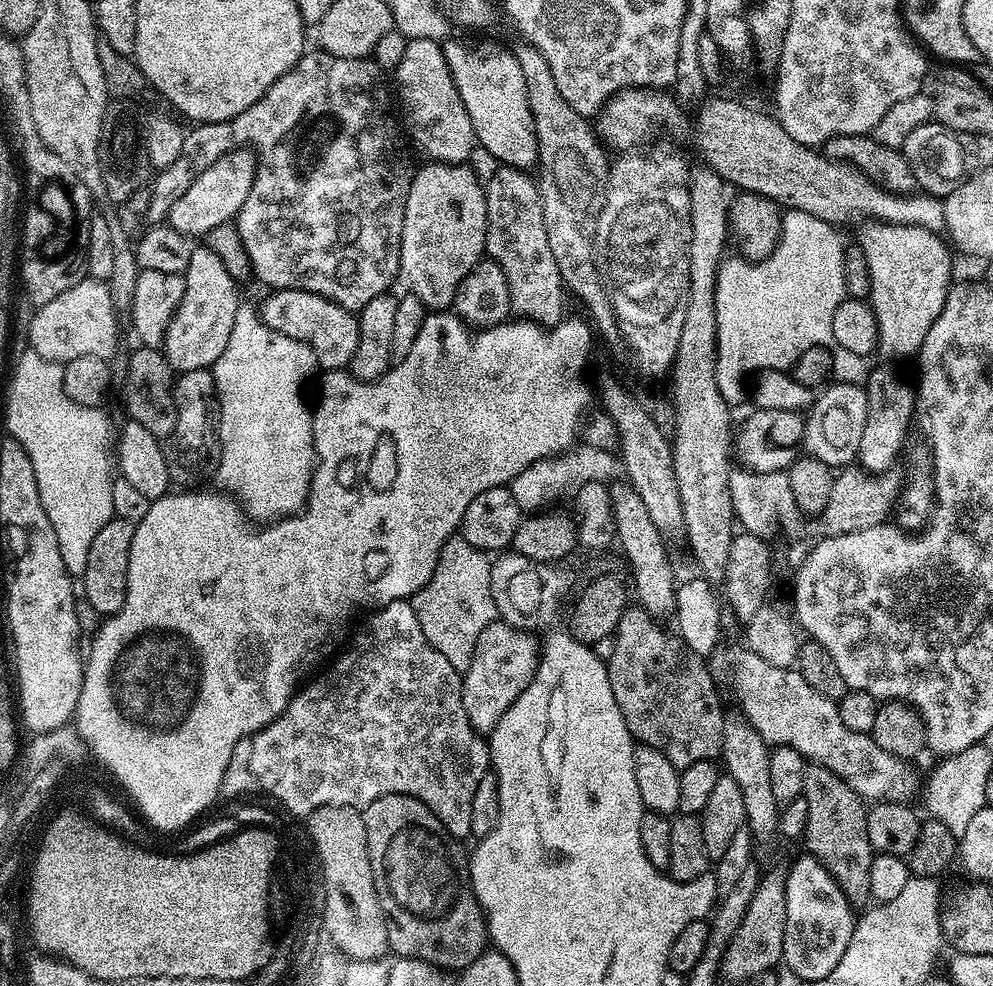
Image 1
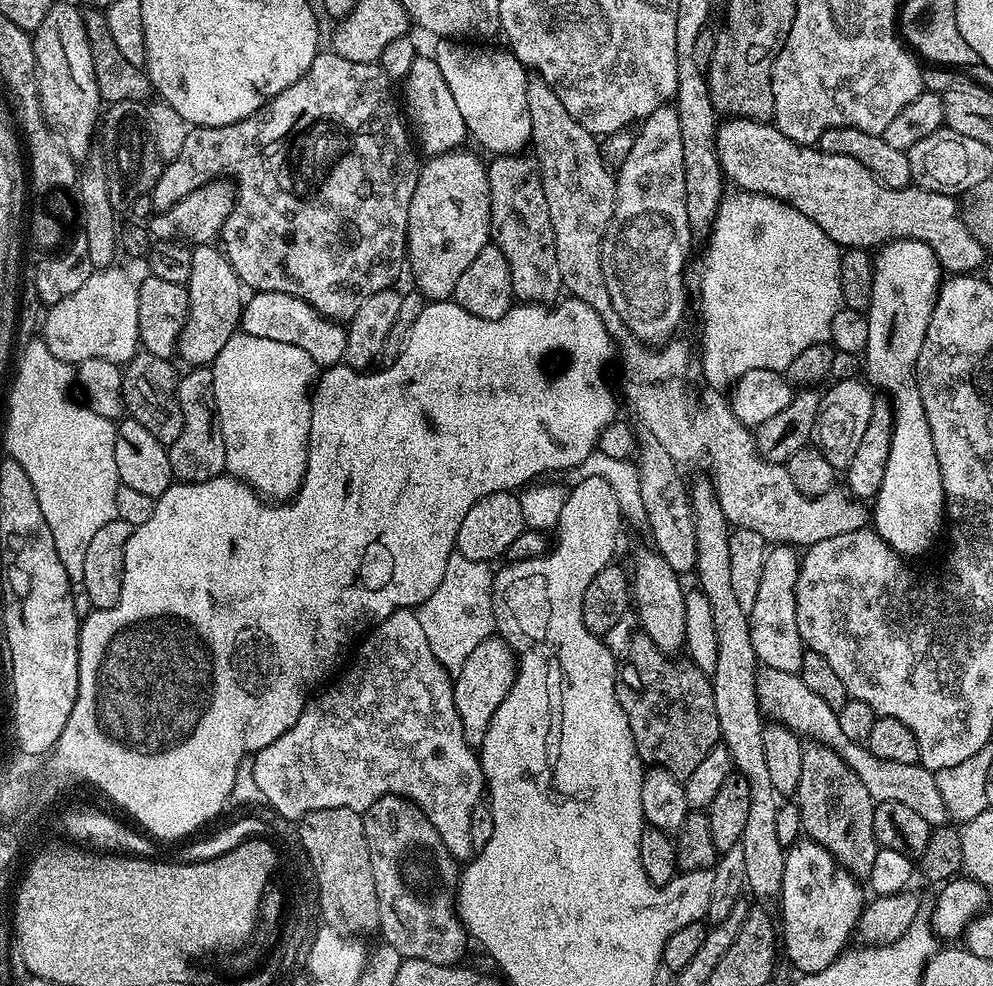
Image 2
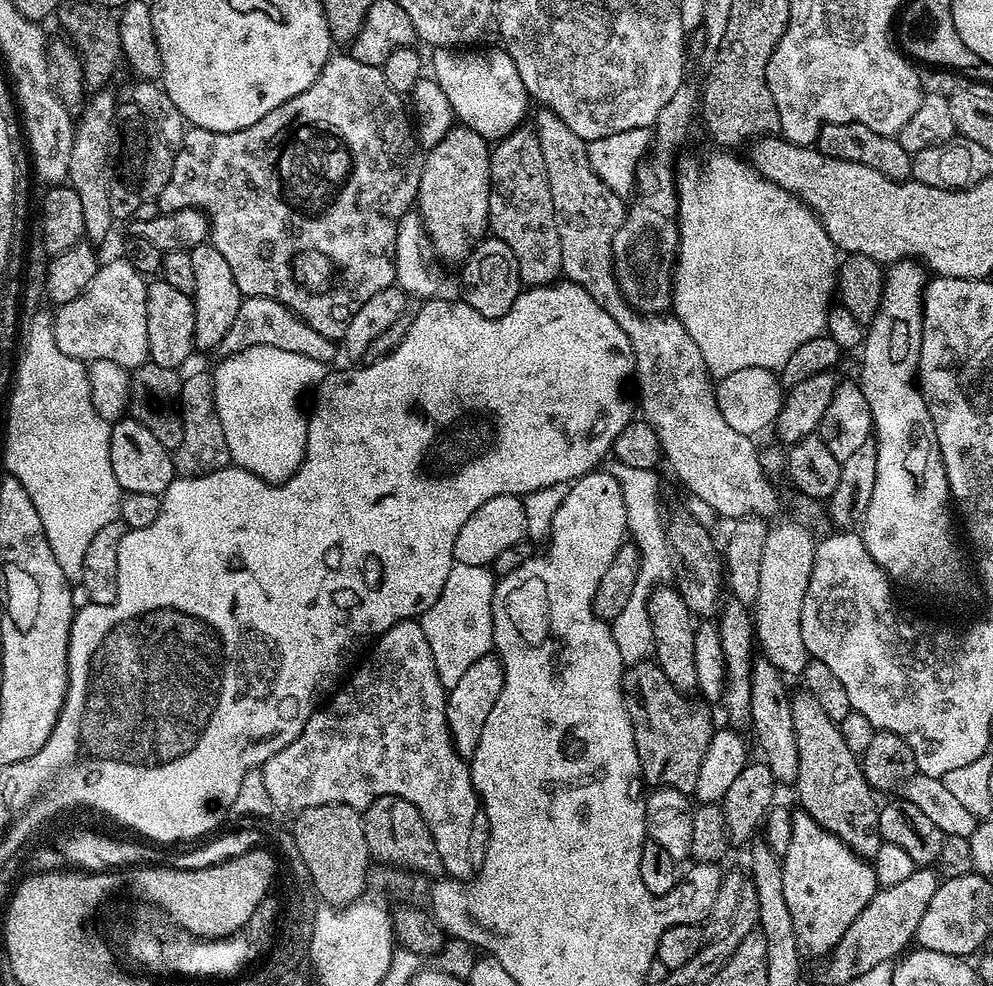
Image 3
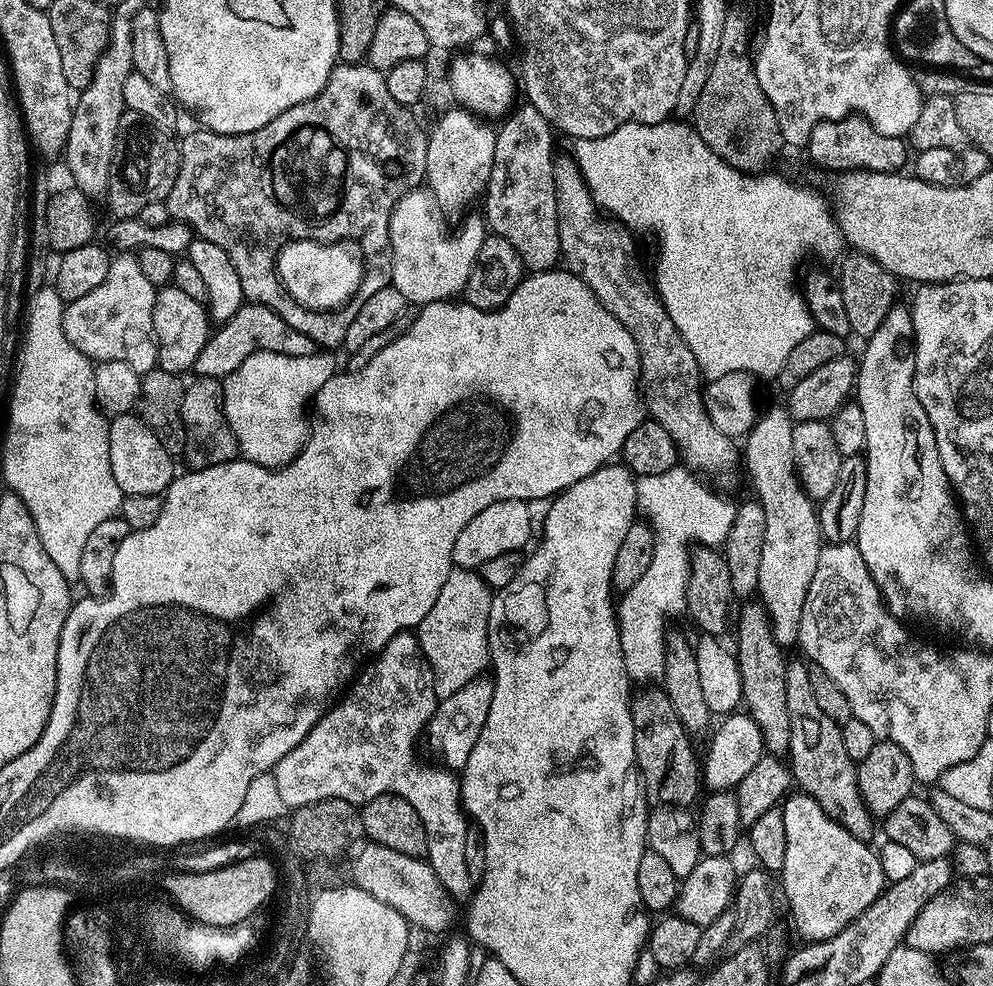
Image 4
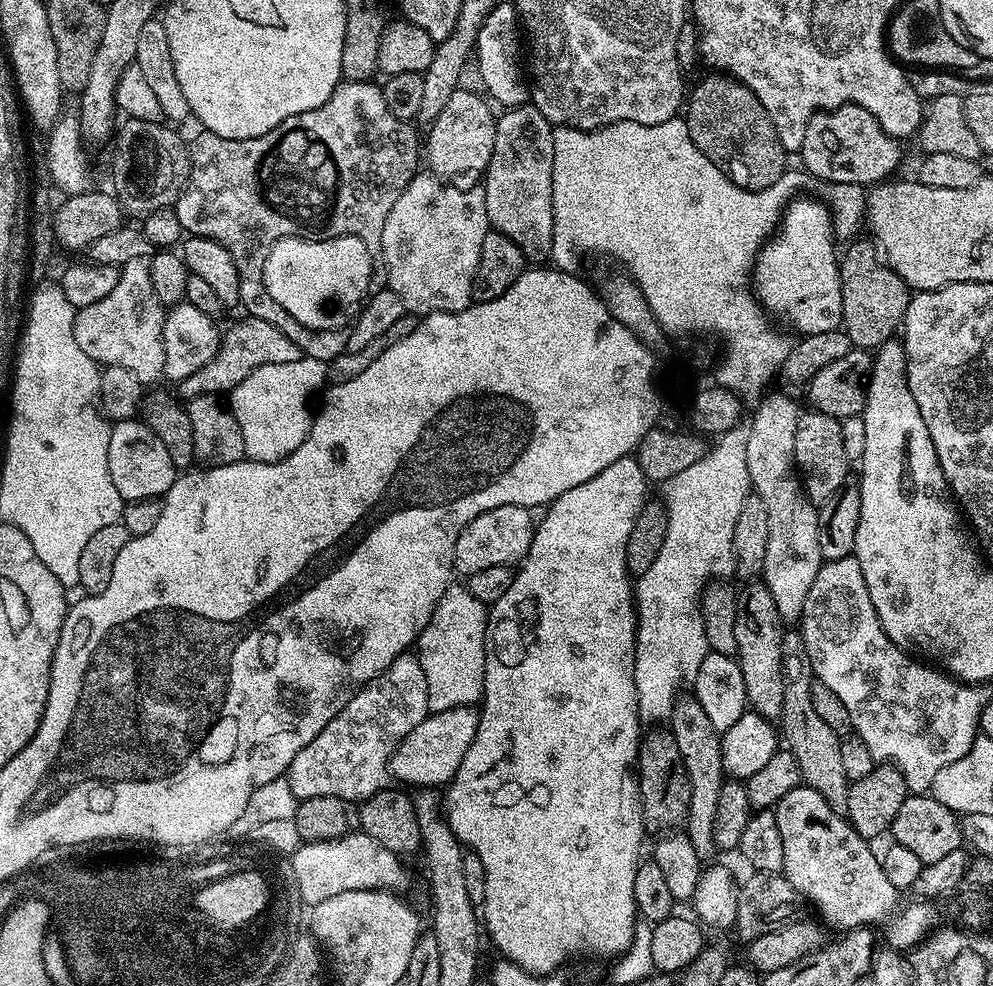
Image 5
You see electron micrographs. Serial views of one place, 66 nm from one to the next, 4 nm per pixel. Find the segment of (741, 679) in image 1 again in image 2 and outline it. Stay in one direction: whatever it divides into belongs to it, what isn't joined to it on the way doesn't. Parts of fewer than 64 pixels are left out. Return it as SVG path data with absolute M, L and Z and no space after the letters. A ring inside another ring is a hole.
M778 666L761 667L756 674L756 697L760 703L760 711L769 721L779 722L801 738L811 738L817 744L828 744L844 759L862 778L866 790L870 790L872 799L877 802L902 802L910 806L926 822L933 826L944 826L950 817L946 810L946 802L942 802L942 794L938 791L936 773L923 768L918 762L906 764L879 760L864 744L856 744L846 734L842 734L842 726L838 726L837 709L826 706L806 682L795 672L784 672Z

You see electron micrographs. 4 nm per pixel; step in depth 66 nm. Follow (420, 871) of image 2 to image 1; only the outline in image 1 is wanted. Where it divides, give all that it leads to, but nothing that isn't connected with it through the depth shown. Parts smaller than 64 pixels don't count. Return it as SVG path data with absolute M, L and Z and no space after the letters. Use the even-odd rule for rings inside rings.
M386 794L374 802L370 802L367 808L363 809L364 825L366 826L366 838L370 850L370 870L374 874L374 890L378 894L378 902L382 906L382 914L386 918L386 930L388 931L388 947L397 957L409 960L421 960L427 964L435 964L439 968L459 970L469 968L474 961L484 955L490 944L488 934L488 922L480 902L472 892L472 881L468 874L470 863L469 853L464 853L464 848L459 839L451 836L442 826L440 819L432 813L428 807L416 796L403 796L402 794Z

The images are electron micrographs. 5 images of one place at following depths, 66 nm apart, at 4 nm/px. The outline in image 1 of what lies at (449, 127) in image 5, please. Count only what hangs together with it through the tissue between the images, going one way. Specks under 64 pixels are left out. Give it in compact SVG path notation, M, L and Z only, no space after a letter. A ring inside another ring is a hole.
M435 162L425 163L425 168L417 167L412 173L412 181L410 182L410 194L406 194L406 210L402 218L402 242L400 243L400 276L405 280L407 291L413 292L418 298L422 298L425 309L428 310L448 310L455 305L456 291L462 282L462 278L466 278L466 274L470 274L470 270L474 270L474 266L485 255L484 243L486 242L486 198L484 197L484 184L482 183L476 171L467 163L462 164L438 164Z

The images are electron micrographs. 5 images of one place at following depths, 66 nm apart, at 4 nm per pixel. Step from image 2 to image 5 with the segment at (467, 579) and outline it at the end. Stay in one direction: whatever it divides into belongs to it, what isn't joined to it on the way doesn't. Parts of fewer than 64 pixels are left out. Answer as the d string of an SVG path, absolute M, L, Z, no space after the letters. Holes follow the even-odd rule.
M459 582L449 584L438 606L434 606L430 622L426 622L414 645L422 674L426 674L429 713L466 708L475 705L483 697L489 611L489 605L474 598L468 587Z

